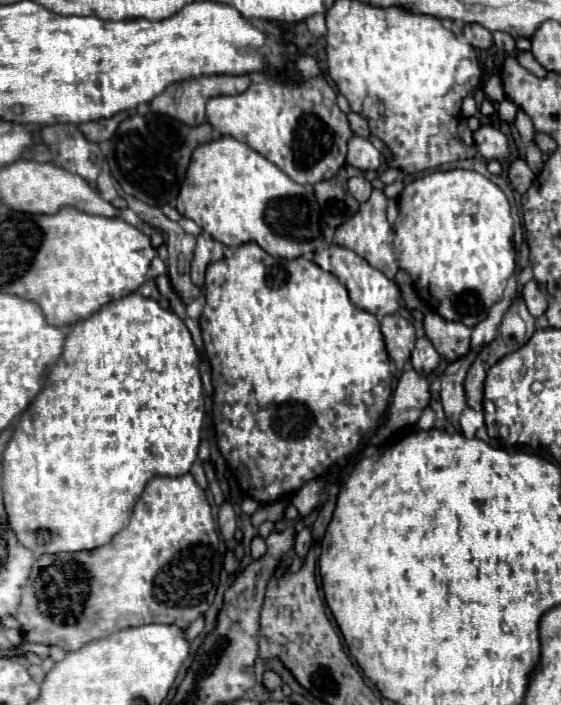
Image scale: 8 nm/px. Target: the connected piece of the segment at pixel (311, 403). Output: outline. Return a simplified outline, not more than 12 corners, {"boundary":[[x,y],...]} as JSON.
{"boundary":[[255,243],[207,267],[211,367],[259,425],[215,421],[259,503],[377,427],[375,315]]}

